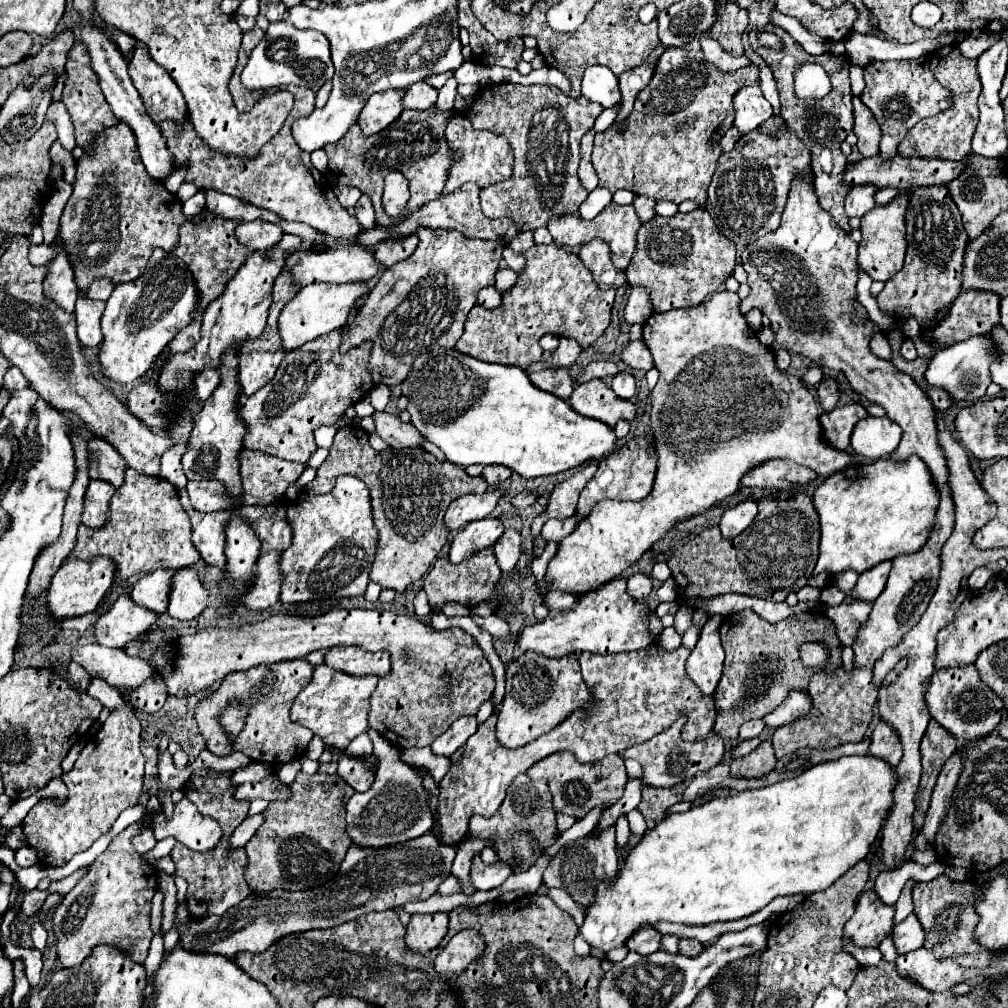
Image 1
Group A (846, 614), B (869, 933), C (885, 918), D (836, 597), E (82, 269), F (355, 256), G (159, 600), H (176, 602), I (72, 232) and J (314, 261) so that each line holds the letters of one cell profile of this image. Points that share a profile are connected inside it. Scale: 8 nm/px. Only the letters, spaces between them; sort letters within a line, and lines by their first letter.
A
B C
D
E I
F J
G
H

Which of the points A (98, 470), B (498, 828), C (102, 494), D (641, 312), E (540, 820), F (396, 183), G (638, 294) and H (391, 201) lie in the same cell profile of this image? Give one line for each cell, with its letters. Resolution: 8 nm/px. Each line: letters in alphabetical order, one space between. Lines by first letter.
A
B E
C
D G
F H

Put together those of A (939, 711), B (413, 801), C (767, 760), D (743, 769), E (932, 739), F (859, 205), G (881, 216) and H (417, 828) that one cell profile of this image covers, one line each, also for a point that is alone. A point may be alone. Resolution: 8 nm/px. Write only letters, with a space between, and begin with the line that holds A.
A
B H
C D
E
F
G

